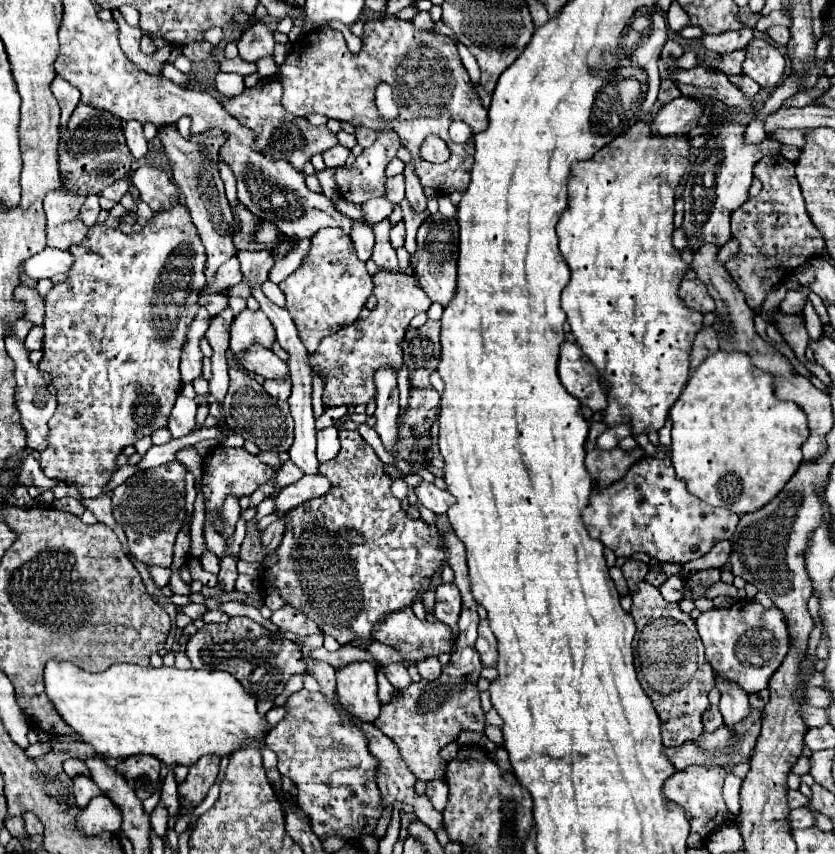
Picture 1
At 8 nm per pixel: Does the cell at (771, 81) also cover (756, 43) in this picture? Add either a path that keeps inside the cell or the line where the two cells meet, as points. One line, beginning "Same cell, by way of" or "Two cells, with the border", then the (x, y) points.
Same cell, by way of (754, 51)

